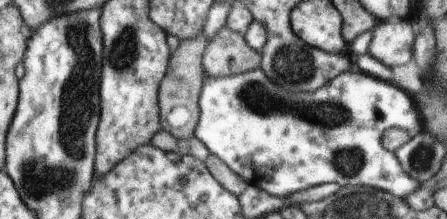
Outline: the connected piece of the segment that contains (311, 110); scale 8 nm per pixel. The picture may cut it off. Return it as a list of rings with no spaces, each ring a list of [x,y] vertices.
[[[260,67],[241,75],[205,75],[197,104],[198,121],[193,136],[247,184],[275,197],[289,197],[315,185],[337,183],[339,187],[371,187],[401,199],[418,187],[419,182],[407,176],[394,153],[384,148],[381,138],[391,127],[405,129],[411,135],[423,132],[425,120],[416,106],[411,110],[409,95],[405,96],[402,89],[367,73],[354,69],[342,72],[317,91],[308,93],[286,91],[272,83]]]

